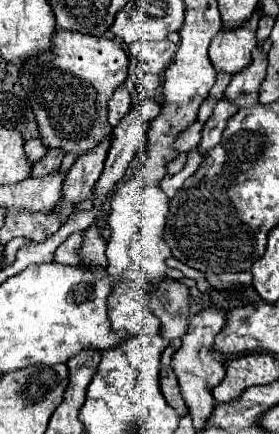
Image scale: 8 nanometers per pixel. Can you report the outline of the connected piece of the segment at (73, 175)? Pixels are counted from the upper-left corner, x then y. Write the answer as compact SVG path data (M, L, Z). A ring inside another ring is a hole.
M102 140L102 144L94 148L94 152L86 152L86 156L76 158L74 166L66 174L62 188L62 196L66 202L78 206L92 192L96 180L102 174L108 148L110 148L110 140Z

